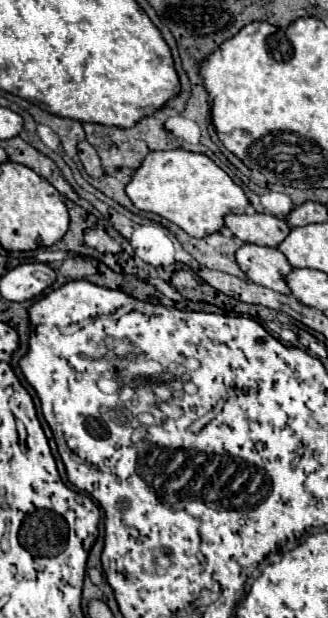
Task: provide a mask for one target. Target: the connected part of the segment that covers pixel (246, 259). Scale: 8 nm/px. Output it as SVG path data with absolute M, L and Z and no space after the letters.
M243 244L235 252L235 260L245 276L265 288L271 288L281 294L289 294L285 284L285 276L293 270L285 256L277 248L257 246L257 244Z

